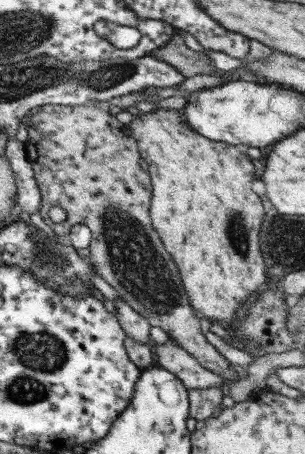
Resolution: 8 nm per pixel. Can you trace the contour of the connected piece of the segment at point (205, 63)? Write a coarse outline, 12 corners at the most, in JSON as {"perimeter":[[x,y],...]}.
{"perimeter":[[175,34],[149,54],[167,62],[185,79],[224,74],[207,54],[187,47]]}

